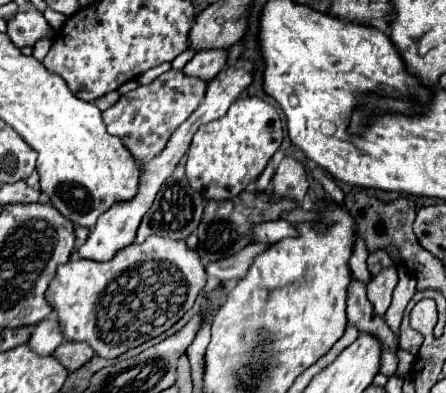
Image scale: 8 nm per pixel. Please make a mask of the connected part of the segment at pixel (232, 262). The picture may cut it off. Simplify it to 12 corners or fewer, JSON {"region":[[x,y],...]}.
{"region":[[247,245],[239,253],[211,261],[205,271],[217,281],[247,273],[267,245]]}

